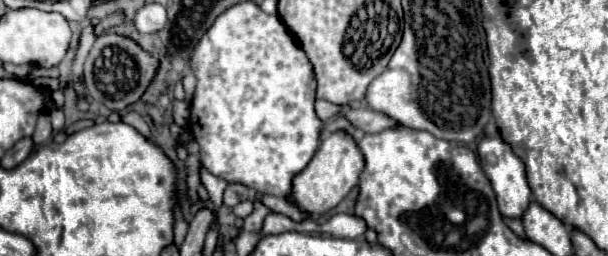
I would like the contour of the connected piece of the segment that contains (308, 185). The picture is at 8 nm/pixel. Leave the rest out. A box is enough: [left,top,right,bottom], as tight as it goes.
[289,133,363,217]

